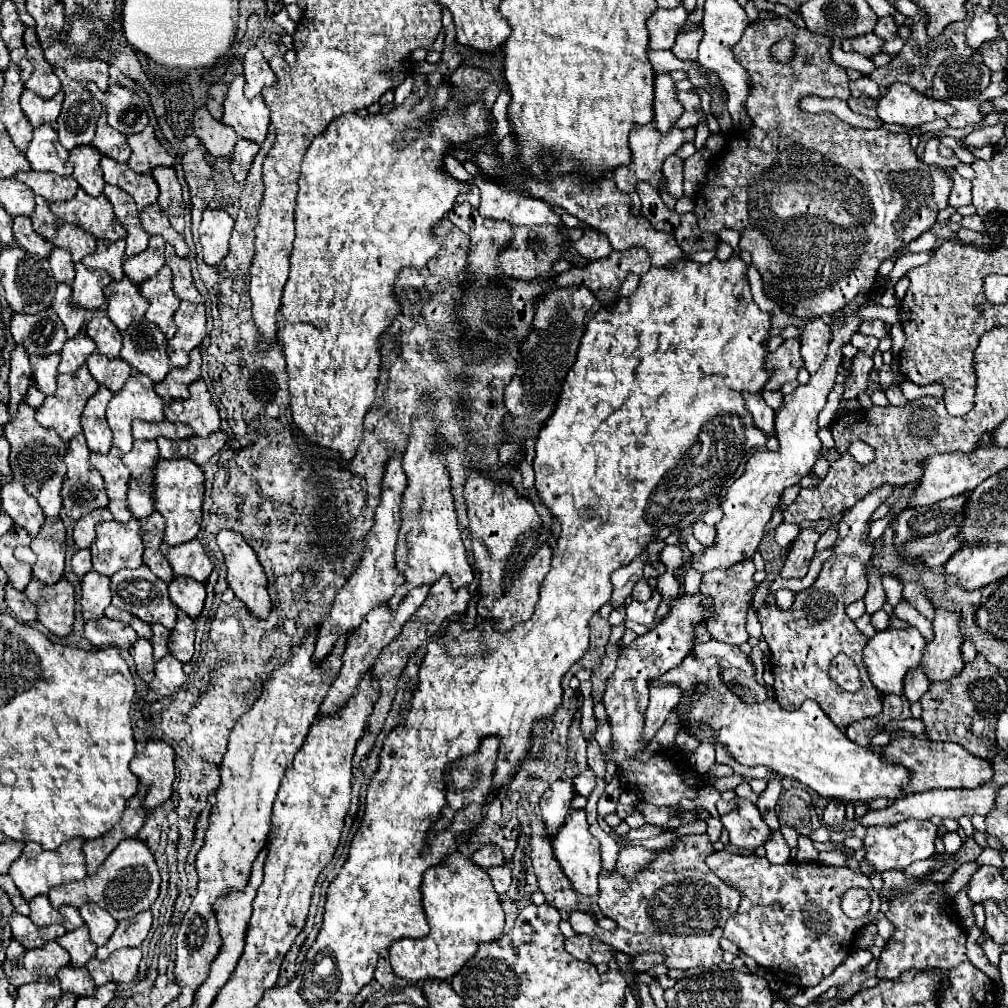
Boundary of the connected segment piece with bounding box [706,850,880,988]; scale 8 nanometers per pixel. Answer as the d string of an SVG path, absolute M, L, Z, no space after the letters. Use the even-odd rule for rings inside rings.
M726 850L712 852L706 864L728 886L742 892L740 908L724 926L724 938L752 956L762 968L772 970L782 982L796 988L812 988L830 976L852 952L854 934L870 924L880 908L880 896L872 890L870 878L852 872L848 866L836 868L820 862L770 864L754 854L742 856ZM856 886L870 892L872 908L864 918L850 920L840 908L840 900L846 890Z

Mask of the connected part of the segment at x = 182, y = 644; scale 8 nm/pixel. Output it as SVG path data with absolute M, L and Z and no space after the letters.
M178 610L178 620L174 630L170 632L168 638L168 650L180 660L180 662L188 662L194 654L194 620L184 614L182 610Z

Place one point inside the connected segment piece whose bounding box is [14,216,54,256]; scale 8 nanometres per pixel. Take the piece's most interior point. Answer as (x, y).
(25, 235)

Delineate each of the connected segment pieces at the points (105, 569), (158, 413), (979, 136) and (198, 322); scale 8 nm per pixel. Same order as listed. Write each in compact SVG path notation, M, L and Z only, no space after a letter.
M136 518L126 524L110 520L96 524L96 538L90 546L92 566L98 574L112 576L122 568L136 568L142 564L142 538Z
M132 374L124 388L114 394L108 404L106 420L114 434L114 446L122 452L132 448L132 420L160 422L164 420L164 400L154 392L154 382L144 374Z
M1004 124L984 126L984 128L972 132L970 136L966 136L962 140L962 148L972 150L972 148L982 148L982 146L996 146L1002 136L1004 136Z
M182 302L174 314L178 332L168 342L168 356L172 366L188 366L188 352L196 348L206 336L204 304Z

